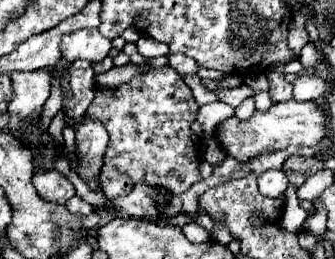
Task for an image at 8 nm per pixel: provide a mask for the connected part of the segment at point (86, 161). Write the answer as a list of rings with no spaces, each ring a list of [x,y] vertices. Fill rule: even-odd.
[[[83,115],[79,119],[79,127],[75,129],[75,139],[77,139],[77,151],[81,155],[79,177],[99,179],[103,155],[109,143],[109,135],[103,123],[99,123],[99,119],[87,119],[87,115]]]

